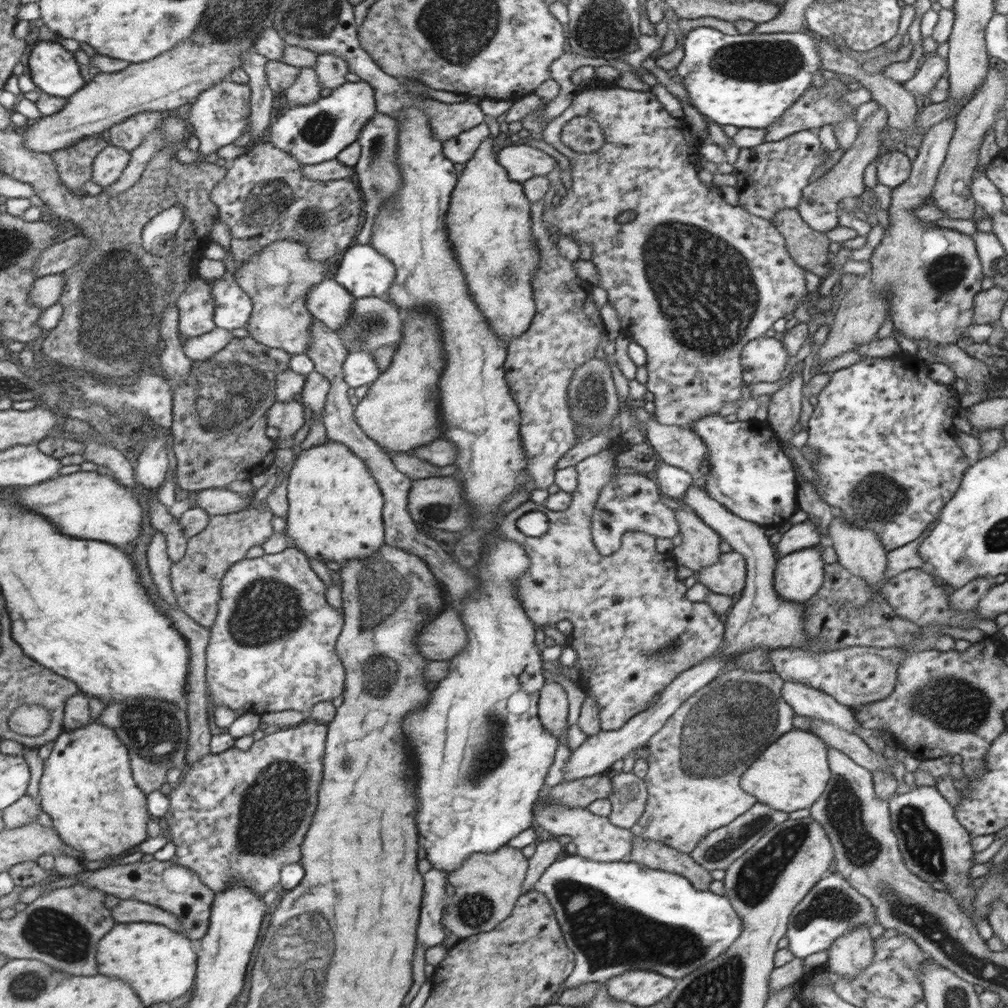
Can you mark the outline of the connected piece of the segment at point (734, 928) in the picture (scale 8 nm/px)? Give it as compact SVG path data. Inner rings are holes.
M566 854L563 859L553 861L541 873L539 880L534 884L532 890L539 891L544 894L547 902L554 909L554 914L557 917L558 926L562 930L567 946L571 946L571 952L575 956L575 974L571 974L571 978L567 978L567 982L563 981L565 988L578 986L585 982L603 983L612 976L618 976L628 970L650 970L657 974L662 974L667 978L678 980L692 973L697 968L705 966L706 962L717 958L723 952L726 952L732 942L735 942L739 934L743 932L743 922L739 918L739 914L734 909L733 905L725 895L717 895L711 891L702 891L695 888L689 879L683 878L683 875L673 874L672 872L645 868L633 862L622 860L616 862L595 862L590 859L583 859L578 855Z

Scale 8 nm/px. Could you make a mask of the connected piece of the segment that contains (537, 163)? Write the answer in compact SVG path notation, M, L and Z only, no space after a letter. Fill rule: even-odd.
M513 144L497 153L497 162L511 181L522 184L533 177L546 177L556 161L540 149Z

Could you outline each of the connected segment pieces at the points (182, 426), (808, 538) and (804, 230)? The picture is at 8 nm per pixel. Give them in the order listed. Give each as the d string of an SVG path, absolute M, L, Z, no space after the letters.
M251 335L237 338L208 361L194 361L187 384L177 384L166 378L172 388L174 402L173 450L177 456L177 482L186 490L226 489L233 481L248 481L263 474L275 460L278 444L265 435L267 415L277 396L277 374L290 368L292 354L271 348Z
M809 518L791 525L775 544L777 556L782 557L783 555L821 543L820 532L817 530L816 525Z
M796 208L778 210L771 222L783 235L788 253L801 268L822 279L831 273L833 261L828 251L829 240L823 233L809 228Z

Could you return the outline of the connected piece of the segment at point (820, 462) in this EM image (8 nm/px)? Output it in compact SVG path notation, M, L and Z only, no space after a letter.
M863 357L861 360L847 366L833 371L830 375L830 380L825 384L825 387L819 391L816 396L817 402L809 417L806 431L808 434L806 443L816 450L817 460L812 462L811 467L816 472L816 479L810 481L814 486L818 497L831 506L833 510L839 509L839 512L844 514L844 519L863 527L867 530L875 531L878 534L884 549L889 554L890 550L899 548L912 540L915 540L927 528L927 525L937 516L943 505L950 500L954 490L961 484L962 474L969 468L967 458L963 451L955 446L953 442L953 414L955 414L955 406L958 404L958 398L953 392L949 392L947 385L937 384L933 382L927 374L919 372L917 368L901 362L901 360L887 360L887 358L873 358Z

